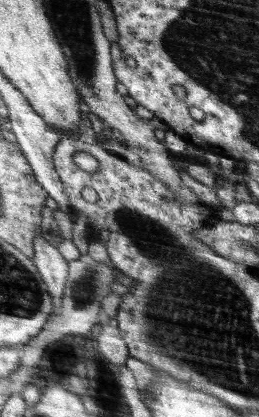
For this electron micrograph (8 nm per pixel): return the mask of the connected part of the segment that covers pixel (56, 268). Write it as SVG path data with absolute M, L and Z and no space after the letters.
M41 235L35 237L35 255L31 257L32 260L36 263L36 268L39 268L39 271L43 275L43 279L47 285L48 291L53 297L55 308L53 310L58 312L60 305L62 305L64 287L67 281L68 271L69 271L69 262L62 257L60 251L53 245L50 245Z

